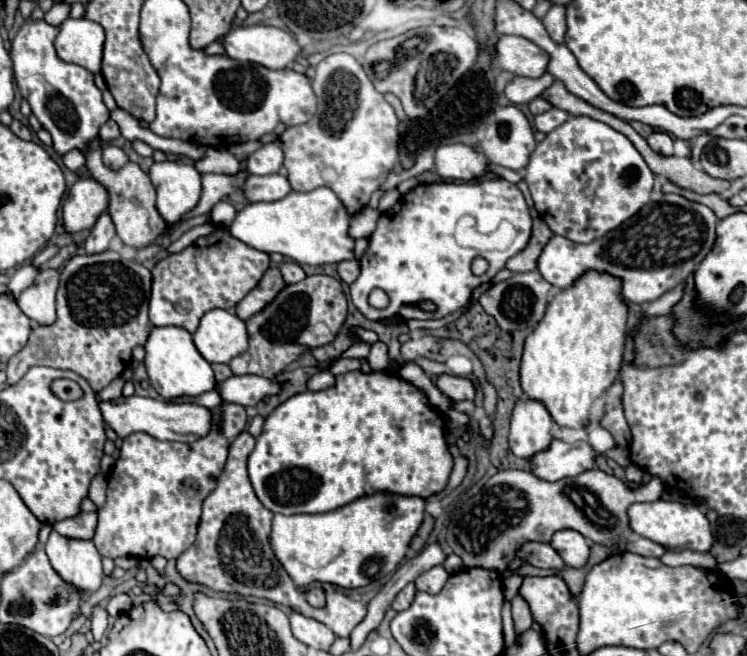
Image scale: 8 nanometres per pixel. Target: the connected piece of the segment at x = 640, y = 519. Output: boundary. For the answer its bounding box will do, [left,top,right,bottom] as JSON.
[629,500,713,552]

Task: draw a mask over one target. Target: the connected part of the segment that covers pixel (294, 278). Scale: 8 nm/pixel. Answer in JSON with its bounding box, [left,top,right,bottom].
[279,262,307,284]

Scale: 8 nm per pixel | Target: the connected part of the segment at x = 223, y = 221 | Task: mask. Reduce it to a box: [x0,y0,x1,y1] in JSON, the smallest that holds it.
[211,200,235,228]

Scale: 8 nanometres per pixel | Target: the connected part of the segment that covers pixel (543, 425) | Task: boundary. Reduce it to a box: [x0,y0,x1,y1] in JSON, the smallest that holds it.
[509,398,551,460]

